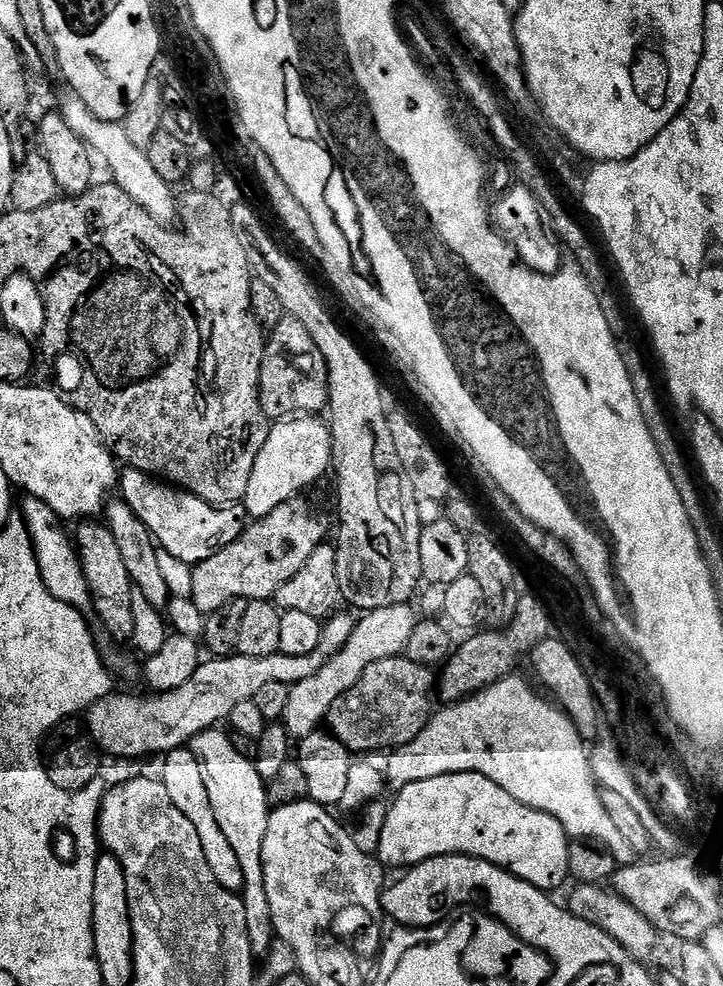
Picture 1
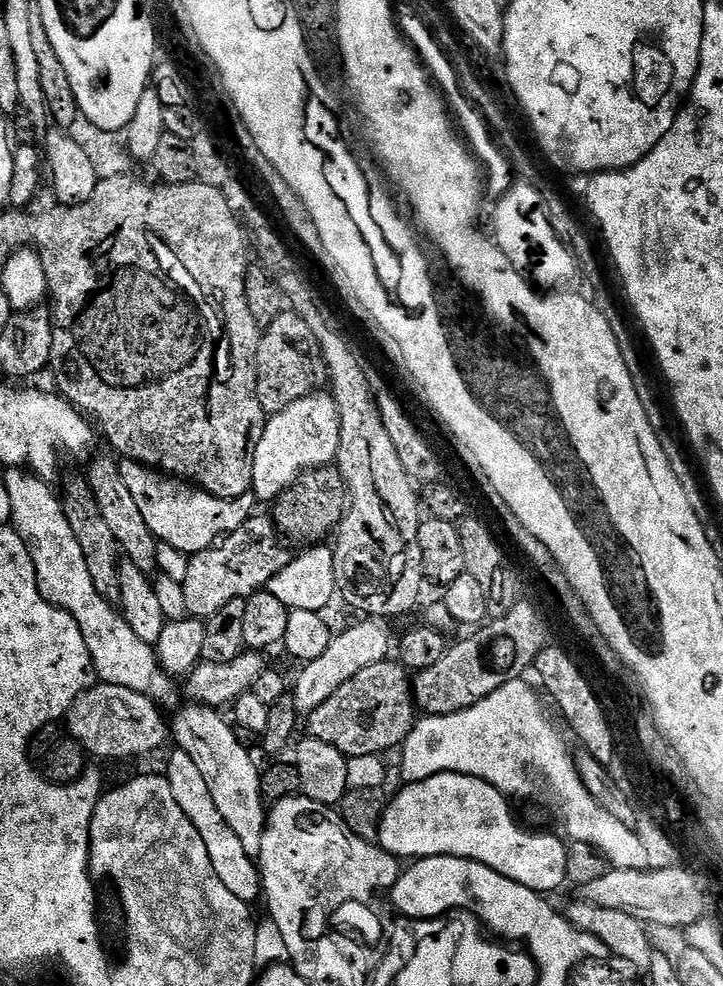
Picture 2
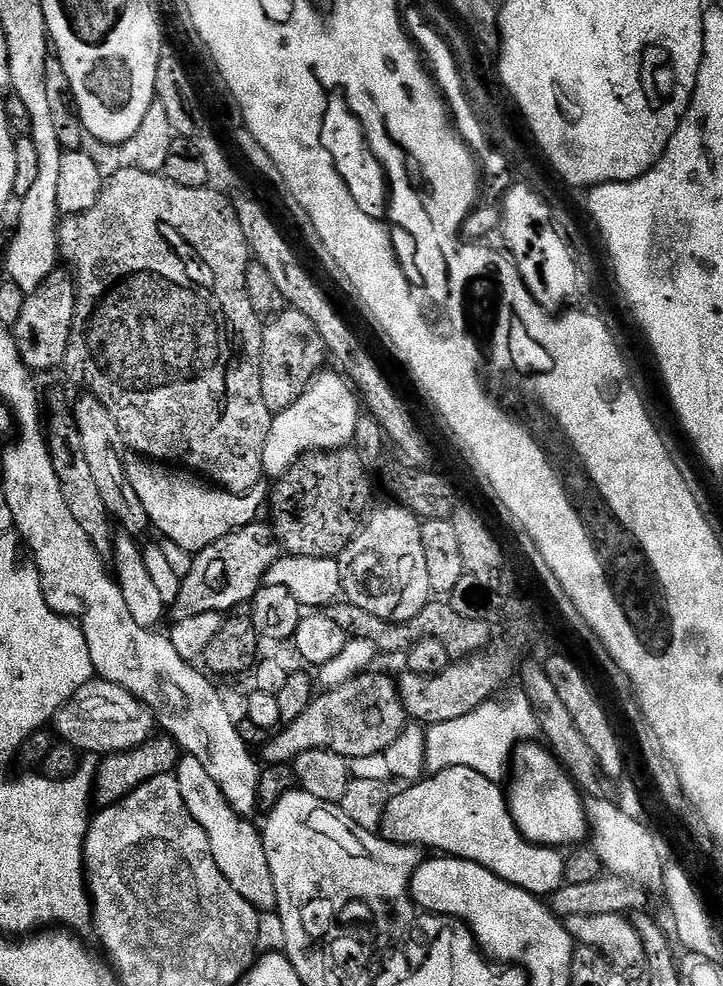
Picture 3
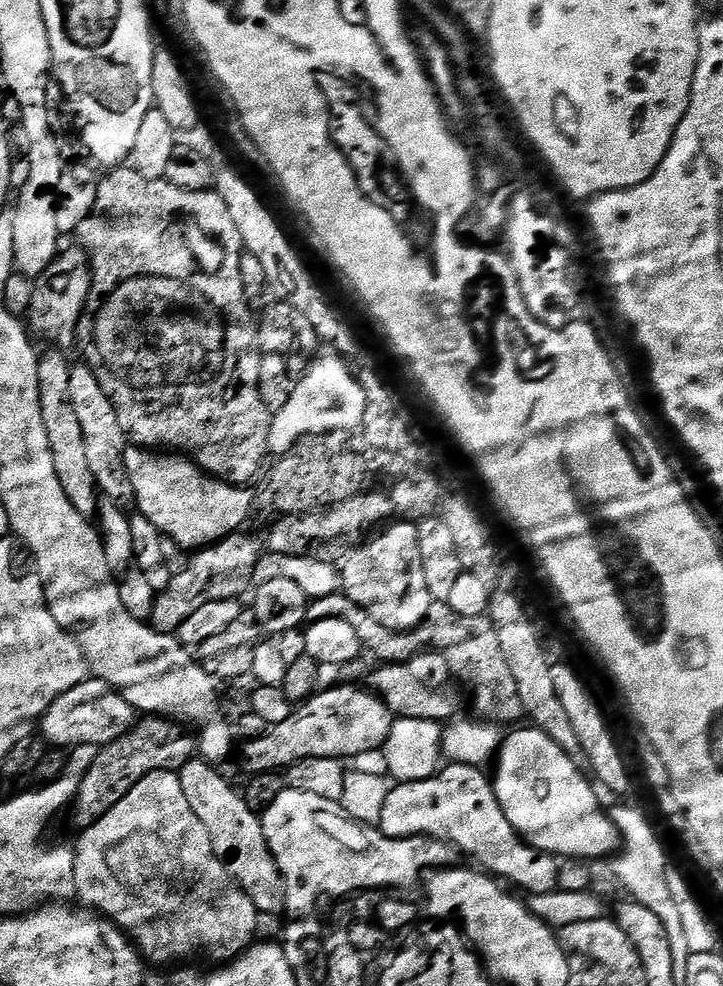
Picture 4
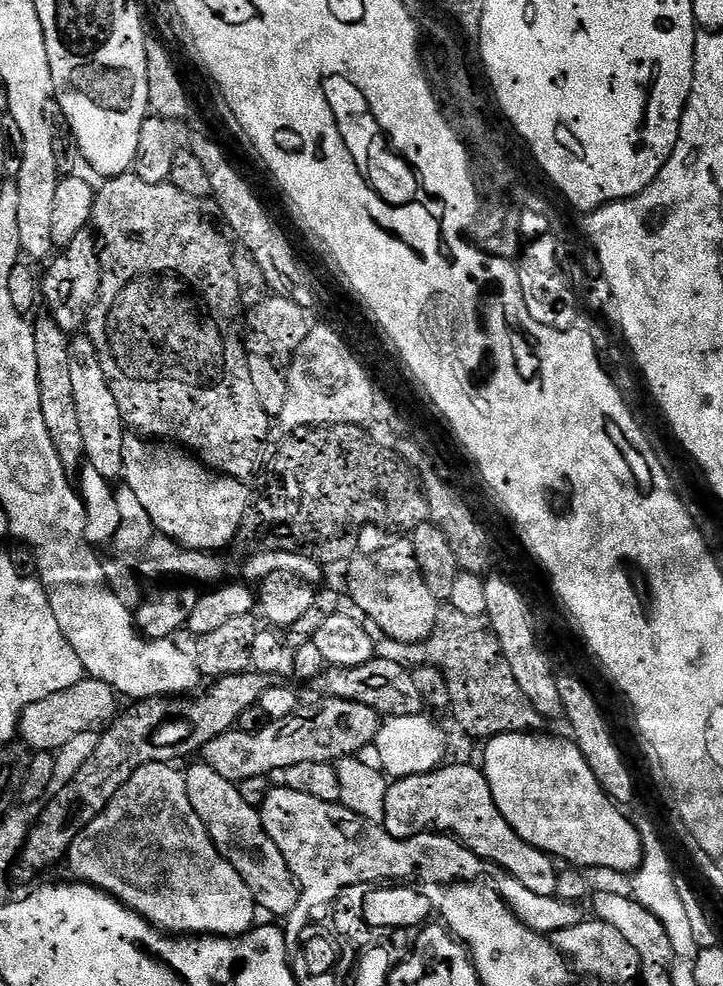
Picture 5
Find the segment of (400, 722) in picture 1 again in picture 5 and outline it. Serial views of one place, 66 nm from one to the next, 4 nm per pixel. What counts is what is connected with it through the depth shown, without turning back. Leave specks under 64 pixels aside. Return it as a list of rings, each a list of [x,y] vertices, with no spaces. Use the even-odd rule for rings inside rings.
[[[327,698],[319,702],[321,704],[313,712],[305,711],[285,720],[273,720],[272,724],[261,732],[223,732],[204,747],[203,763],[222,774],[222,778],[239,782],[246,778],[271,777],[272,772],[283,773],[284,769],[295,766],[297,762],[330,764],[347,760],[355,757],[364,746],[375,741],[382,717],[370,706]]]

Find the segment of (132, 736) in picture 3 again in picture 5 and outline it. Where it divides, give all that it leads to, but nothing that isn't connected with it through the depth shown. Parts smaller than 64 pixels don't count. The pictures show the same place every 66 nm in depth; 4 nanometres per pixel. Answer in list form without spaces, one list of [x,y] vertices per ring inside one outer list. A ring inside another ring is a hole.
[[[82,679],[70,686],[70,690],[50,694],[50,698],[29,706],[20,719],[19,739],[27,744],[33,753],[59,753],[59,748],[64,748],[71,740],[78,739],[83,732],[88,732],[91,728],[100,730],[111,724],[118,715],[116,700],[118,701],[117,693],[113,692],[106,682]]]

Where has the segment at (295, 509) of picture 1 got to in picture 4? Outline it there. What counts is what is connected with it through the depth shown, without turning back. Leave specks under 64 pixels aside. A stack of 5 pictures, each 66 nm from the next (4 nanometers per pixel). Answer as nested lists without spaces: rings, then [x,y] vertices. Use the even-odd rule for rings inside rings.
[[[245,534],[225,536],[219,544],[210,544],[199,549],[189,559],[188,566],[173,575],[170,586],[157,595],[150,623],[157,632],[179,633],[182,622],[190,618],[197,610],[206,606],[206,602],[222,602],[243,597],[247,588],[253,587],[254,566],[258,566],[262,555],[261,541]]]

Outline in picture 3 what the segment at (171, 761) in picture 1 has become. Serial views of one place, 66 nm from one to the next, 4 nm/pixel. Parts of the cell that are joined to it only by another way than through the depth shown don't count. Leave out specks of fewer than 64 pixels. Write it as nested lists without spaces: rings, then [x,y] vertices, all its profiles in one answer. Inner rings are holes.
[[[184,754],[180,757],[174,773],[178,782],[178,790],[182,790],[182,802],[186,802],[186,810],[206,830],[206,838],[210,838],[210,850],[214,854],[214,862],[218,862],[218,870],[258,910],[275,909],[274,880],[270,874],[270,866],[266,862],[266,850],[264,849],[264,838],[259,827],[256,828],[249,819],[240,816],[226,802],[224,795],[206,774],[206,766],[198,762],[198,758]]]

